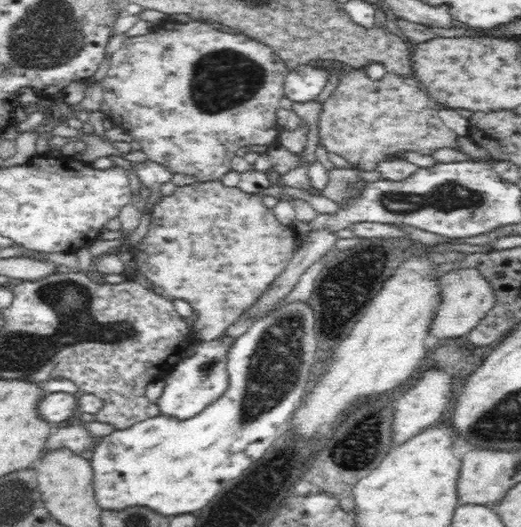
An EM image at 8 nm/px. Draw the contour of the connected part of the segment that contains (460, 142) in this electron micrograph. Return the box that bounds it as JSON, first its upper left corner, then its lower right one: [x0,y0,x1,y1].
[318,68,490,171]

